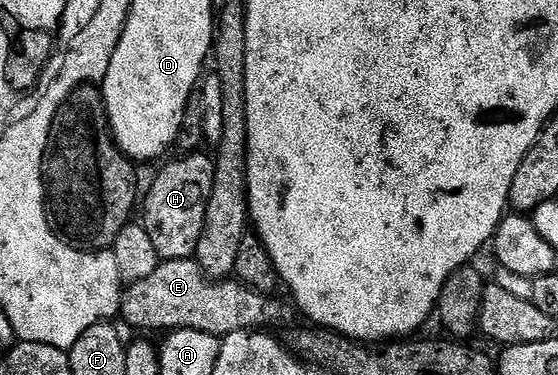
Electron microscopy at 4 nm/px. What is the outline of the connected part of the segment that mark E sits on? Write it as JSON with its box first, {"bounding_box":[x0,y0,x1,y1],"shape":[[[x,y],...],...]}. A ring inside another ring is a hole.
{"bounding_box":[119,259,284,338],"shape":[[[195,259],[165,260],[154,270],[154,274],[150,274],[150,278],[142,278],[142,282],[134,282],[124,288],[124,299],[120,302],[119,315],[124,316],[125,322],[130,327],[145,328],[148,332],[167,334],[185,328],[223,338],[235,332],[264,330],[269,327],[267,324],[278,323],[284,316],[284,308],[275,300],[276,298],[267,292],[256,292],[235,278],[219,282],[211,280],[200,269]]]}

